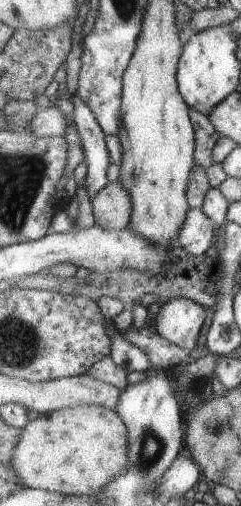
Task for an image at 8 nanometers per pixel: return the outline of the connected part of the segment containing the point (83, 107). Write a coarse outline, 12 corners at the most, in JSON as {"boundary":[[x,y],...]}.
{"boundary":[[79,92],[72,117],[89,168],[85,188],[93,201],[110,183],[107,132]]}

